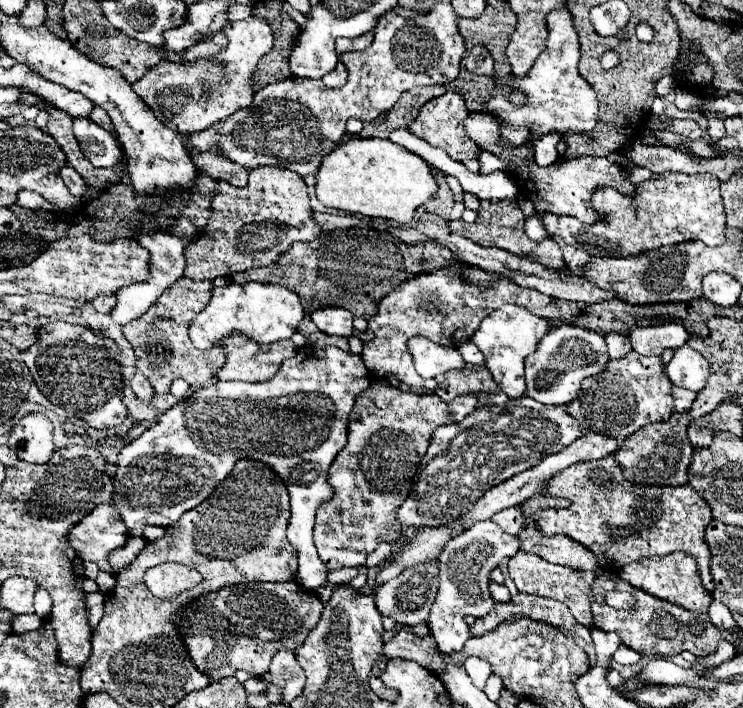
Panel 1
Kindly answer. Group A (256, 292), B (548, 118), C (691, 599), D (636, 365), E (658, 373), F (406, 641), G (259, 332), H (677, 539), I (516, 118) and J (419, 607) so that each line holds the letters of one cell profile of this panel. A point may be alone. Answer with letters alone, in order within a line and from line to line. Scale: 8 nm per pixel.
A G
B I
C
D E
F
H
J

